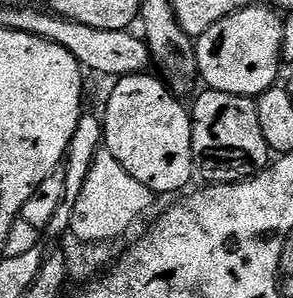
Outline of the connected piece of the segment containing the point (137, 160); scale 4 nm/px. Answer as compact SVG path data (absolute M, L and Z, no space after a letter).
M152 73L125 75L117 78L108 95L108 104L102 114L103 146L112 154L114 161L134 177L142 181L146 189L157 196L168 195L171 191L183 192L191 179L194 179L192 165L192 117L187 106L169 91L167 83Z

